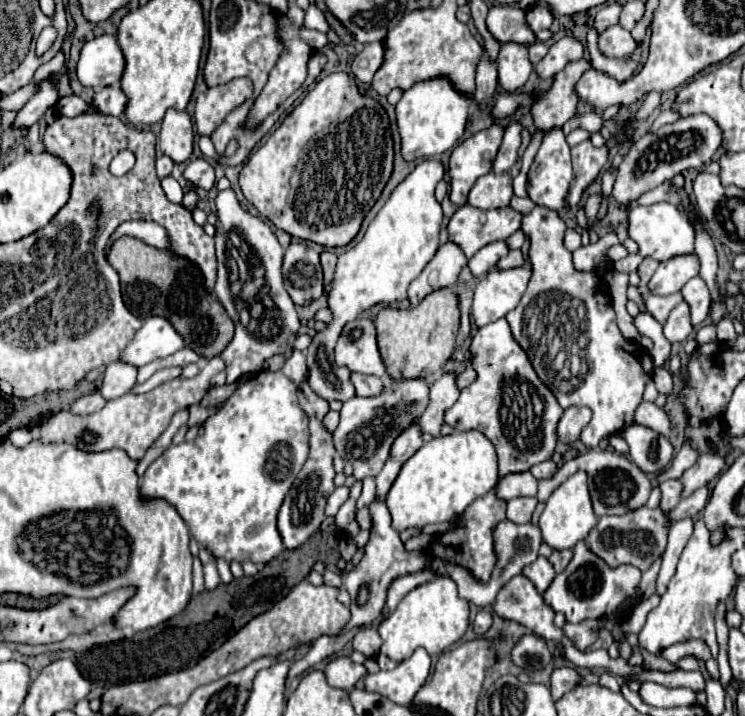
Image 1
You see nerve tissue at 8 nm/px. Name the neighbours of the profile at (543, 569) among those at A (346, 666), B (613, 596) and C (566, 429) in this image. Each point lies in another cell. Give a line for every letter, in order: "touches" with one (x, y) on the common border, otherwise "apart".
A: apart
B: touches (550, 583)
C: apart

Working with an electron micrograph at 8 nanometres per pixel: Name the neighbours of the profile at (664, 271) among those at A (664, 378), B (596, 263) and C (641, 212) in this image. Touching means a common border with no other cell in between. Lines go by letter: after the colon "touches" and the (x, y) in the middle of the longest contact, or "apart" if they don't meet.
A: apart
B: apart
C: touches (676, 255)

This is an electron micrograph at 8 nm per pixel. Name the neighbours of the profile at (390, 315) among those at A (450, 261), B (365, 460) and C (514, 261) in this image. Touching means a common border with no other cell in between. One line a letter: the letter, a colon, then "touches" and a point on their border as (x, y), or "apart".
A: touches (427, 295)
B: touches (408, 378)
C: apart

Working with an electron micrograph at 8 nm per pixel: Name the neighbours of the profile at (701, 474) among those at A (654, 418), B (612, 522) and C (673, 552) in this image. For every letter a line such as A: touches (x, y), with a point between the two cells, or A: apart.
A: apart
B: touches (695, 489)
C: apart

